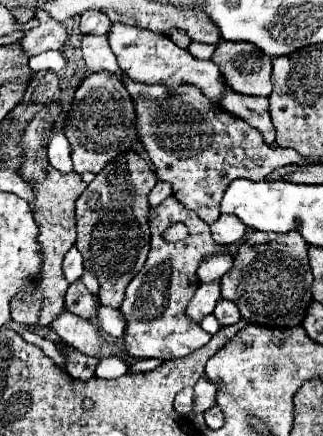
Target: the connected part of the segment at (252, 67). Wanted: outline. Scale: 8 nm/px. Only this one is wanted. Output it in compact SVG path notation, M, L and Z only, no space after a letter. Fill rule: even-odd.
M223 41L215 47L211 61L223 71L223 77L235 93L271 95L271 57L263 55L257 45L245 41Z

